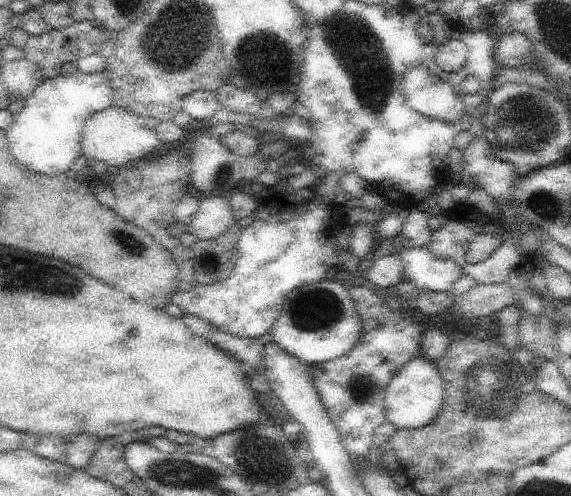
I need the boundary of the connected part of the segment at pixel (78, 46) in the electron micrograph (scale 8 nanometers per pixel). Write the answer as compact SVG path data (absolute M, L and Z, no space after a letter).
M93 17L89 21L71 23L67 29L57 29L57 31L49 31L49 33L43 33L37 37L29 37L23 51L25 51L25 59L35 63L45 79L53 79L61 73L61 67L65 63L75 65L79 59L97 55L101 51L101 45L105 45L105 41L109 41L111 37L113 37L113 33L99 19Z

